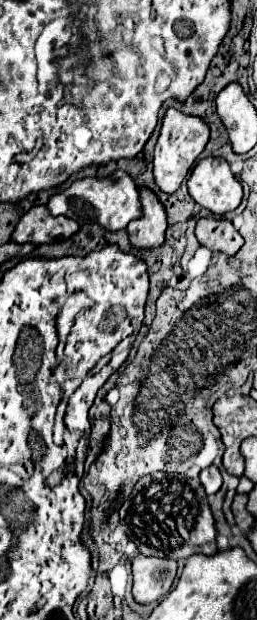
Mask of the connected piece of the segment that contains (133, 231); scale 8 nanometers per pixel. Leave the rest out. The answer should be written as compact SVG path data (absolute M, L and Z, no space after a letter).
M141 188L141 202L143 202L143 218L129 222L127 234L133 248L159 248L165 242L165 230L167 230L167 216L163 214L163 206L159 206L159 200L155 194L147 188Z

